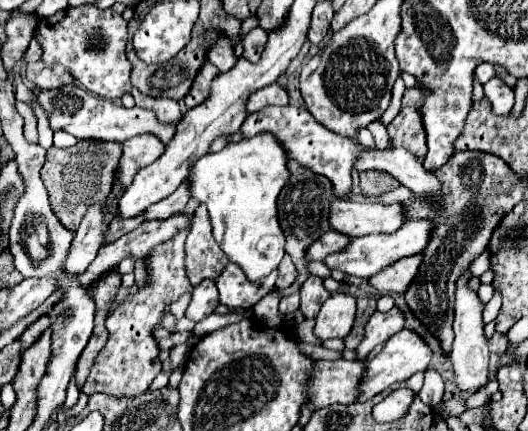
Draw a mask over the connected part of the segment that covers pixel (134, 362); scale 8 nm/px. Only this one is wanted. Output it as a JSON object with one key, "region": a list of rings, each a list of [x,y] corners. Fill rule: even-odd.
{"region":[[[188,228],[178,232],[174,238],[158,244],[146,256],[146,284],[144,288],[128,294],[120,304],[116,304],[108,318],[106,328],[110,330],[110,338],[106,346],[98,352],[92,370],[86,378],[84,390],[102,390],[114,396],[138,396],[146,392],[152,380],[160,374],[160,348],[154,340],[154,326],[160,322],[166,304],[184,294],[186,290],[192,292],[192,286],[184,272],[184,240],[188,236]]]}

